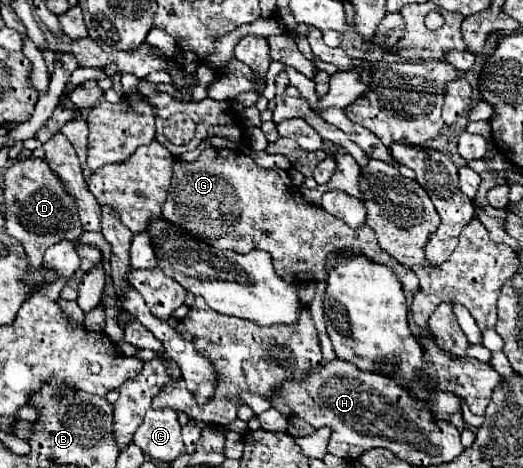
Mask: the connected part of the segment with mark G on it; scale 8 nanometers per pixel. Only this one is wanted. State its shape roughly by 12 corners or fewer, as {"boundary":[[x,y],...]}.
{"boundary":[[209,147],[173,163],[163,219],[221,251],[267,251],[287,283],[349,247],[407,267],[371,227],[311,205],[283,169]]}

